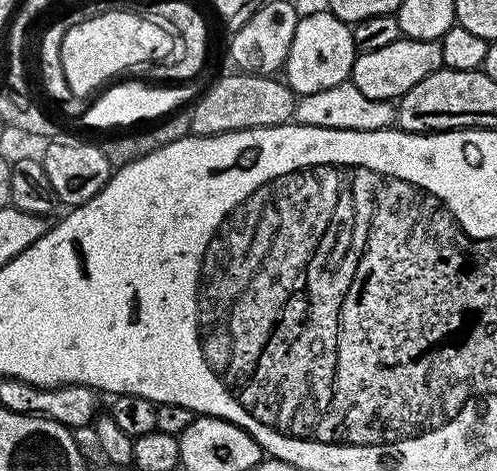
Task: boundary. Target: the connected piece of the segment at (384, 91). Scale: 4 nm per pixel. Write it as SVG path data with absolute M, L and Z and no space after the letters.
M401 38L378 50L360 52L353 62L350 79L354 86L358 86L358 90L362 90L362 94L366 94L366 98L396 102L406 94L406 90L410 90L410 86L418 86L422 78L442 67L444 59L439 42Z

